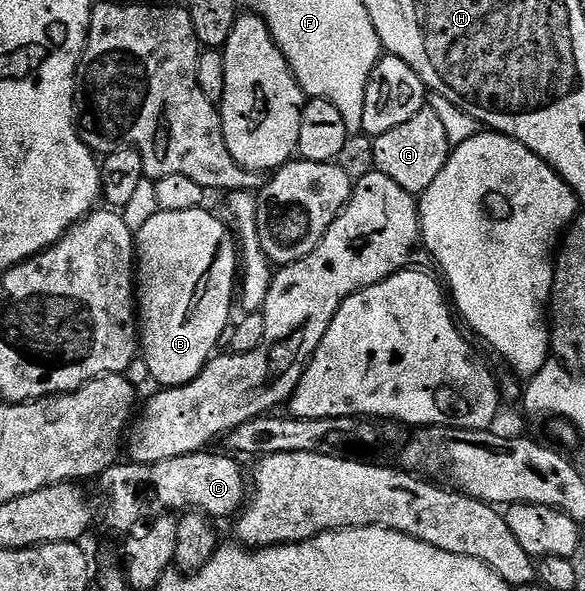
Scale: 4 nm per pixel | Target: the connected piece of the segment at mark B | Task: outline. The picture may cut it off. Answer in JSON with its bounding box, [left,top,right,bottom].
[135,208,239,388]

